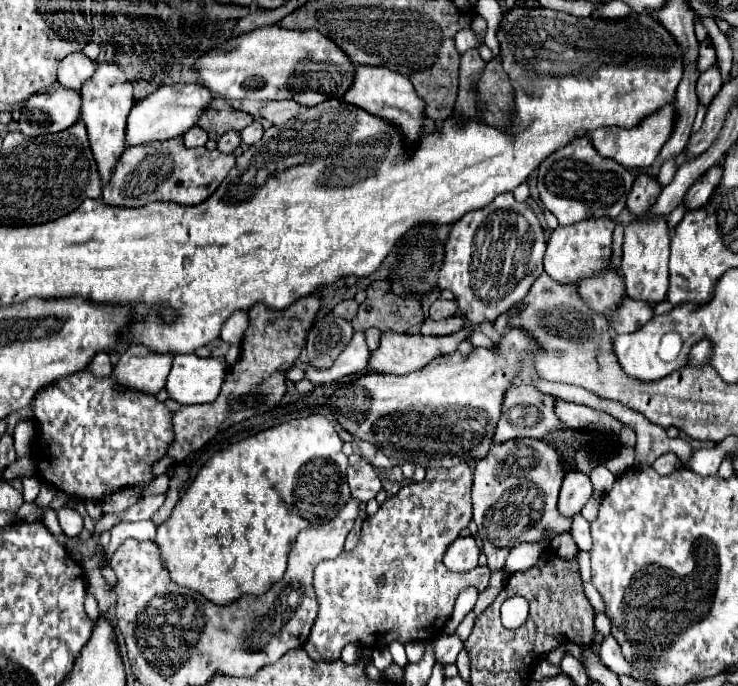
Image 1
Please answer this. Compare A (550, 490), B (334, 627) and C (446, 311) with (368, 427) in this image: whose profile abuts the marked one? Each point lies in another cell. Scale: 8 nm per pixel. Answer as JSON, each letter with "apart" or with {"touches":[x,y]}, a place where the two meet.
{"A":{"touches":[484,455]},"B":{"touches":[448,468]},"C":"apart"}

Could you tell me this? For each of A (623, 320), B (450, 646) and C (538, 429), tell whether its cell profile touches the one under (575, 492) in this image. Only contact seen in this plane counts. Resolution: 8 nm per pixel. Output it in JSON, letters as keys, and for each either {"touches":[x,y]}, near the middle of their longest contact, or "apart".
{"A":"apart","B":"apart","C":"apart"}

